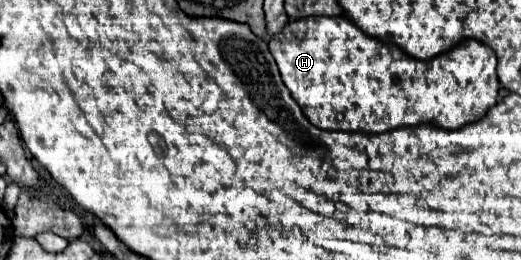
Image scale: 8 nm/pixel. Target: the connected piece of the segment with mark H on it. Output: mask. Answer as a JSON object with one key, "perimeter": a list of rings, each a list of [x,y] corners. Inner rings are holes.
{"perimeter":[[[311,16],[293,20],[269,42],[269,50],[293,100],[301,106],[309,122],[321,130],[381,134],[395,128],[411,128],[421,122],[443,130],[457,130],[473,120],[481,120],[481,116],[485,116],[485,112],[495,104],[499,90],[495,52],[477,40],[465,40],[433,60],[413,60],[395,44],[381,44],[381,40],[365,36],[365,32],[345,16]]]}

